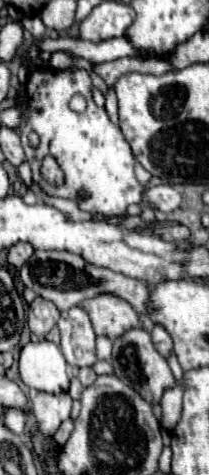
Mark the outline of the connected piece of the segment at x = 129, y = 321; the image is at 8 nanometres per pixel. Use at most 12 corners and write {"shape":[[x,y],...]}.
{"shape":[[101,293],[83,301],[97,335],[119,337],[139,325],[121,297]]}

